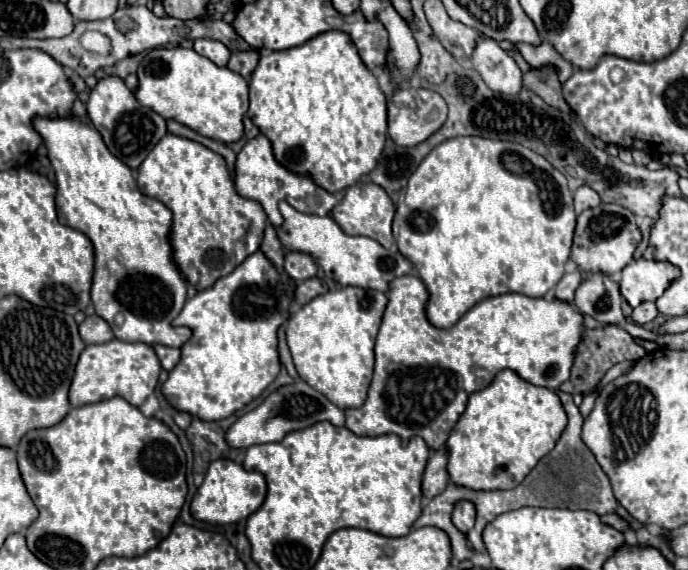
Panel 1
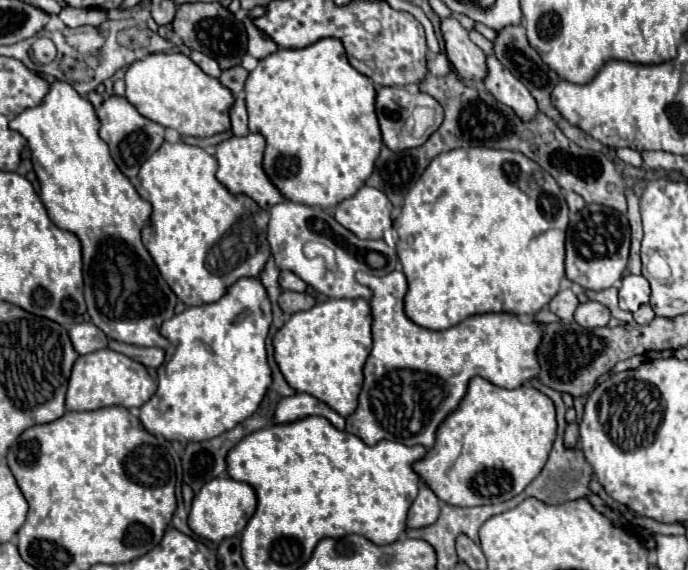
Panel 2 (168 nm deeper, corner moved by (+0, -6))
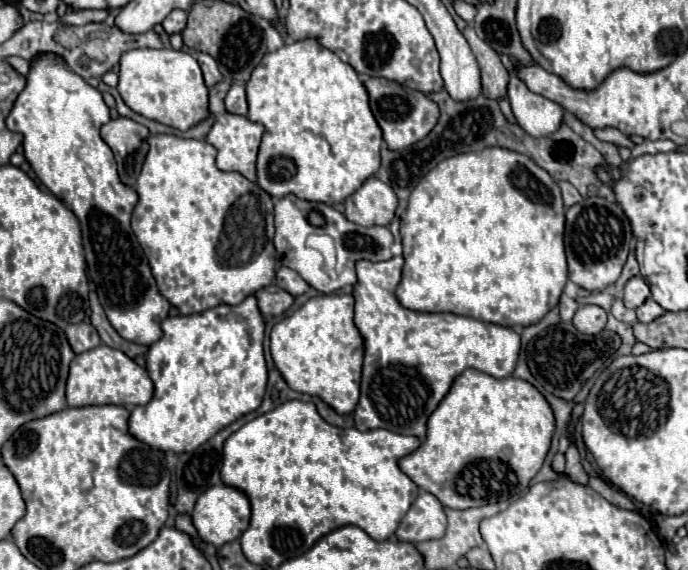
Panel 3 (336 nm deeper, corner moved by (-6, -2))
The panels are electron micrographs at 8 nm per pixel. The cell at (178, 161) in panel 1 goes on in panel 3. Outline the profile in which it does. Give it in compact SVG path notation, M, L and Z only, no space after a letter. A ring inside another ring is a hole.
M152 135L148 139L150 143L150 151L146 155L142 173L138 177L136 183L136 191L138 191L138 205L134 207L132 213L132 229L142 245L142 249L146 251L146 257L150 261L150 267L154 271L154 277L158 279L158 289L162 291L162 295L166 295L166 299L178 307L178 311L182 315L190 315L190 313L202 313L210 307L216 305L234 305L234 303L242 303L242 299L246 299L246 295L256 293L258 289L270 285L274 281L274 273L276 273L276 261L278 261L278 253L274 249L274 203L272 197L256 183L248 181L246 177L238 175L238 173L224 173L216 167L216 151L208 141L198 141L198 139L184 139L184 137L176 137L176 135Z

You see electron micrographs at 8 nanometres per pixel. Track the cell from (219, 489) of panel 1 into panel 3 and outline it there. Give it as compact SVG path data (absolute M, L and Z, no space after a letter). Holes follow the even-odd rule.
M224 483L214 485L198 497L196 507L192 511L192 521L194 521L194 527L196 527L198 535L206 543L224 545L228 541L238 539L246 531L246 527L250 523L250 501L248 501L246 493L242 493L236 487L230 487L230 485L224 485Z

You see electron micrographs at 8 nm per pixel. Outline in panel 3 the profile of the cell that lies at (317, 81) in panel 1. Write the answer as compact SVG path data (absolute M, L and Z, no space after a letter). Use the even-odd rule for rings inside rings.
M316 37L286 43L280 49L266 53L246 83L246 95L248 119L264 125L258 153L258 183L270 195L286 197L292 193L306 201L336 205L358 191L358 187L378 171L384 139L382 129L370 111L368 91L358 71L344 63L334 51L322 47Z

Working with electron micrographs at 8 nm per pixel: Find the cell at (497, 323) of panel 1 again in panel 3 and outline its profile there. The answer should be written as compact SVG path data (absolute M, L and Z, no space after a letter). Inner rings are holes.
M404 259L358 263L356 327L364 337L362 391L354 411L356 429L388 429L398 435L426 439L426 423L434 407L448 395L454 379L474 367L496 379L512 375L520 357L520 335L512 327L484 323L452 313L418 313L400 305L394 291L402 279Z

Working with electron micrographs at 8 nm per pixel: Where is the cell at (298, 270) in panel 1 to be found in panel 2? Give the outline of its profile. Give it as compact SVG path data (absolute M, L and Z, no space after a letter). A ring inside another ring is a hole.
M280 271L278 283L280 283L280 287L282 287L284 291L298 291L298 293L306 291L306 287L308 287L300 277L296 277L296 275L290 273L290 271Z

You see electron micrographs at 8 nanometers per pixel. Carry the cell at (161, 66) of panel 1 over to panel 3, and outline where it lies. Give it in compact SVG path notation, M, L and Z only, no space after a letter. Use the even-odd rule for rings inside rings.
M132 49L120 59L120 83L118 91L124 103L158 123L176 127L180 131L192 129L210 117L208 109L208 85L204 83L198 61L176 49Z

